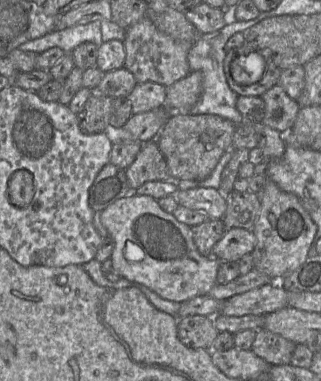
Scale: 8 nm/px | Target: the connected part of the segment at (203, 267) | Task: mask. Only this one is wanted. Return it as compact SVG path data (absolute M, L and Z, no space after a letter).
M134 195L113 202L95 213L94 227L104 241L111 240L113 243L110 260L114 271L126 280L146 286L163 299L183 303L195 297L207 296L217 284L220 261L212 256L203 256L194 243L191 227L162 210L153 197Z

